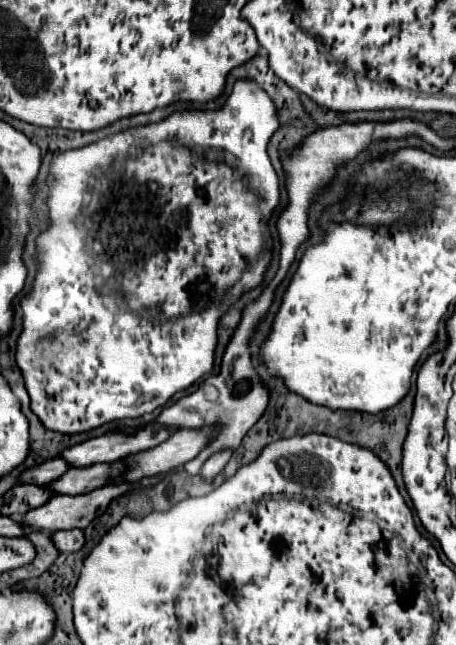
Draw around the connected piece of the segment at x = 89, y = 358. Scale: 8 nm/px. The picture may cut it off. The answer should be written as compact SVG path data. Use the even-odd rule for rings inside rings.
M238 81L234 85L234 89L232 89L232 95L226 99L226 105L222 109L218 109L218 111L174 113L174 115L166 117L160 123L152 123L152 125L146 125L146 127L130 129L126 133L118 133L118 135L114 135L110 139L102 139L98 143L92 143L92 145L88 145L84 149L70 149L70 151L66 151L66 153L62 153L62 155L58 155L54 159L54 163L50 167L54 187L52 187L52 193L50 193L50 199L48 199L48 205L50 205L48 225L42 231L42 235L36 239L38 249L40 249L40 271L38 271L38 275L34 279L32 293L22 299L24 331L22 331L22 335L18 339L18 367L20 367L20 371L24 375L24 381L26 381L26 389L28 389L28 395L30 395L30 409L42 421L42 425L46 429L58 431L58 433L80 433L80 431L100 427L100 425L104 425L108 421L114 421L114 419L130 419L130 417L140 417L144 413L152 413L156 407L162 407L174 393L188 389L196 379L200 379L202 375L206 375L212 369L212 365L214 365L214 349L216 349L216 323L218 323L218 317L222 315L222 311L227 311L229 306L235 303L243 293L263 283L264 274L271 260L271 252L266 250L256 264L254 263L254 269L250 262L248 263L250 259L252 261L258 259L258 255L262 251L262 245L264 245L262 213L265 218L270 218L276 209L276 205L278 205L278 197L280 197L278 175L276 175L276 171L274 171L268 155L266 155L266 143L268 143L270 135L276 129L278 129L278 119L276 119L276 107L274 107L272 99L256 83ZM198 147L220 147L220 149L232 153L236 159L242 159L244 173L250 175L250 187L252 187L252 191L256 191L258 197L248 189L248 183L244 181L242 173L236 173L228 165L216 165L216 163L204 161L202 155L190 153L190 151L198 151ZM142 151L144 151L144 155L134 157L134 159L126 159L126 161L114 165L120 155L138 155ZM122 293L130 293L132 309L142 307L142 309L148 309L154 315L154 319L160 319L160 321L168 319L168 321L164 321L162 325L156 325L156 323L152 325L140 313L134 313L130 309L128 299L124 299Z

